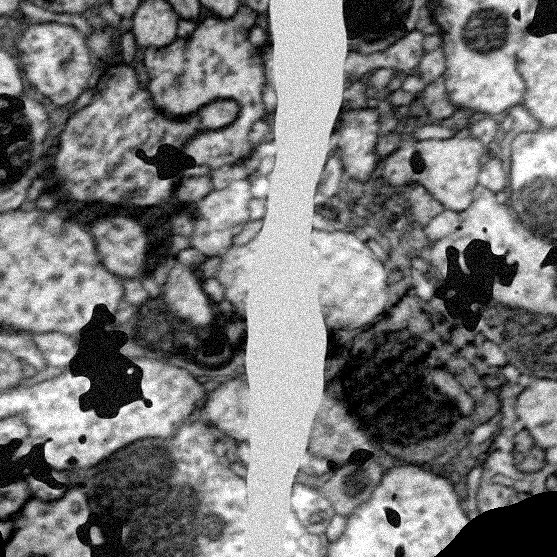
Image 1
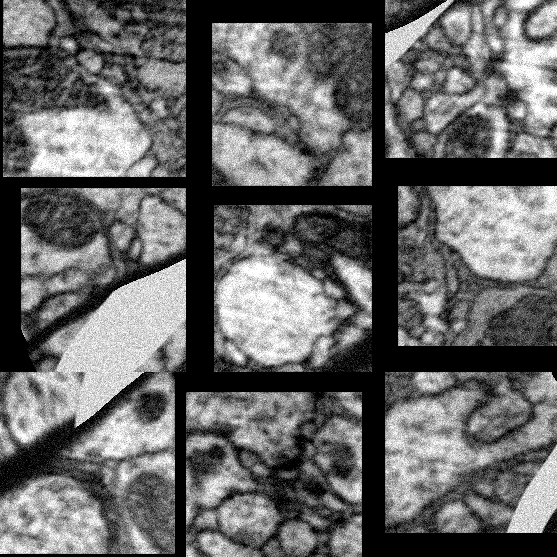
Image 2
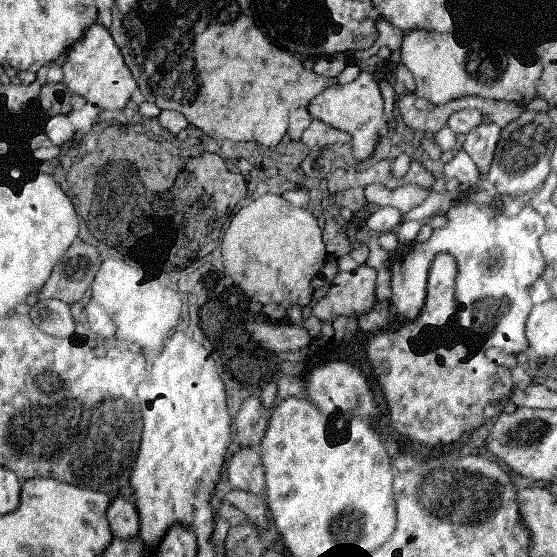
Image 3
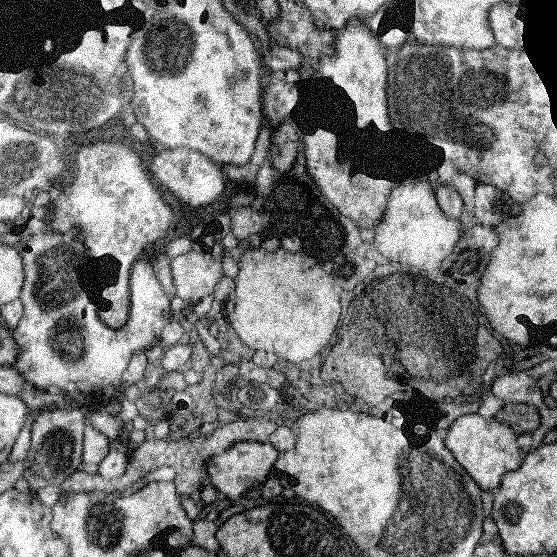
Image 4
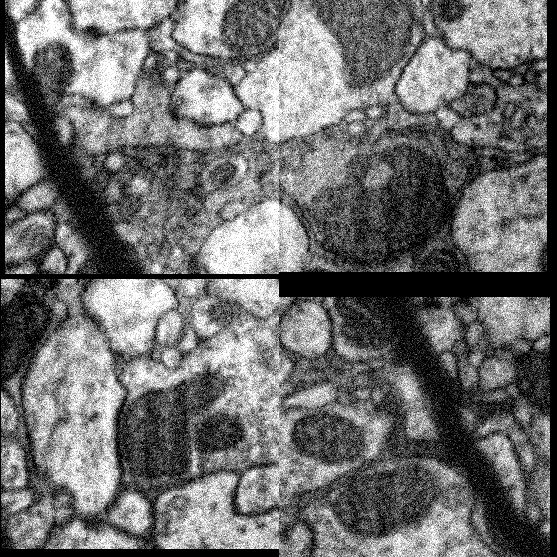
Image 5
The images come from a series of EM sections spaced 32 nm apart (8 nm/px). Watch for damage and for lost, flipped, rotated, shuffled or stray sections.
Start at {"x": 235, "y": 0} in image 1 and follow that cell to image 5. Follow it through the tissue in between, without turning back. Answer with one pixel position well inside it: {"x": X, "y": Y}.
{"x": 21, "y": 242}

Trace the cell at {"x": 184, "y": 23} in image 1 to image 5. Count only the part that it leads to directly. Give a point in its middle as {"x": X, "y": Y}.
{"x": 52, "y": 260}

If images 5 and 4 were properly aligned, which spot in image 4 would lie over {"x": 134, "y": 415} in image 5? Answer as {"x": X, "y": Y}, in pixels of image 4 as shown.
{"x": 405, "y": 120}

